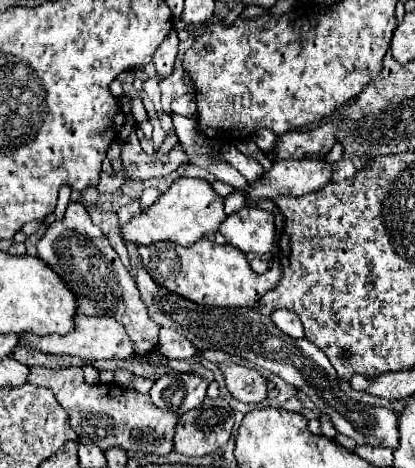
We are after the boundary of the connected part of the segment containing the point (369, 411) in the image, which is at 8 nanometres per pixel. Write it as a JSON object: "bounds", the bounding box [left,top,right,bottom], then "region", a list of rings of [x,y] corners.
{"bounds":[135,264,399,448],"region":[[[143,264],[137,266],[135,282],[141,292],[141,300],[147,306],[149,318],[161,328],[177,330],[181,336],[191,340],[197,350],[223,350],[227,354],[235,354],[251,362],[253,366],[277,374],[287,384],[295,386],[299,392],[307,394],[313,400],[313,404],[331,418],[335,430],[355,440],[357,444],[397,448],[397,420],[399,420],[397,414],[389,408],[353,402],[345,392],[341,392],[335,368],[327,360],[325,352],[321,352],[309,340],[305,338],[293,340],[281,334],[281,330],[275,328],[269,316],[261,316],[251,308],[207,308],[183,296],[169,294],[159,284],[153,284],[153,278],[143,268]]]}

